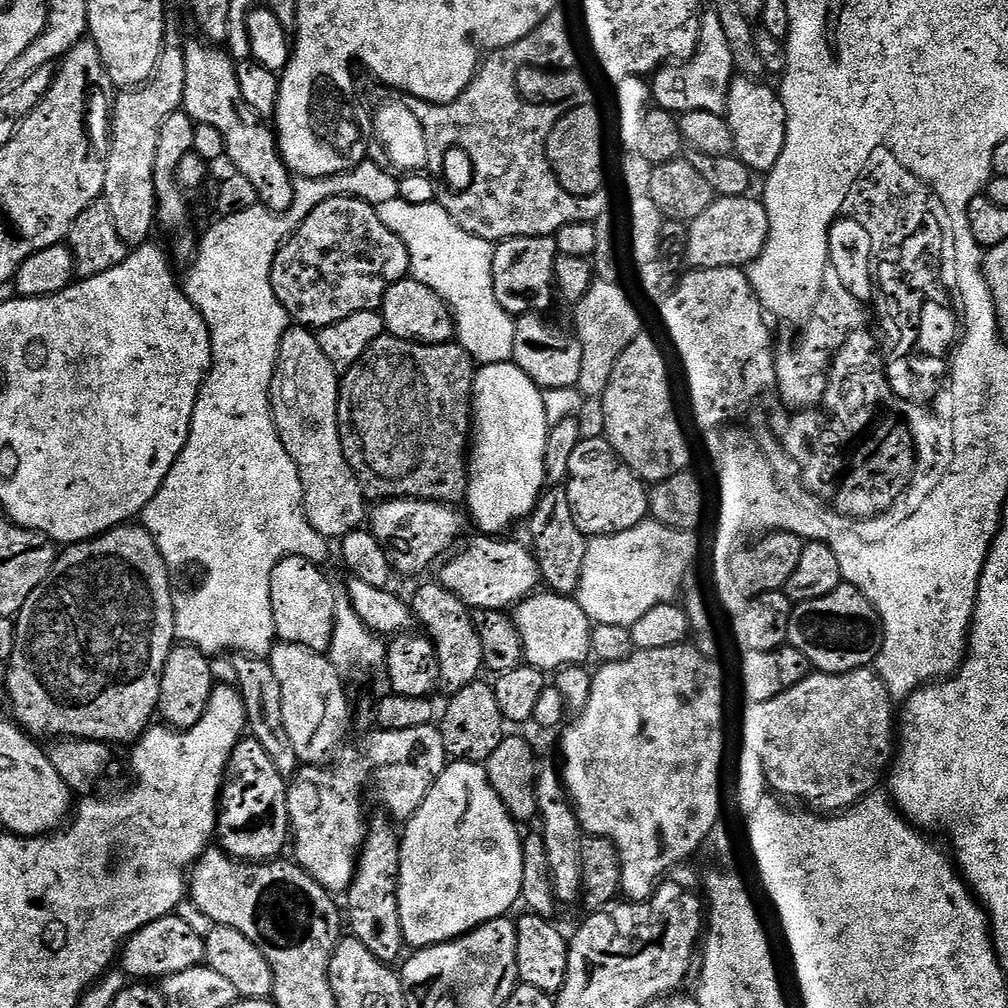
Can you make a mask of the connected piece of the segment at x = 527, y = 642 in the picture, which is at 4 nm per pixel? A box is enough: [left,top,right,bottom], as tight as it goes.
[510,590,592,674]

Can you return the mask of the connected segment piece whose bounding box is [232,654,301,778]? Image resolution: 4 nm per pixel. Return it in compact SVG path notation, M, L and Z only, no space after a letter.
M237 655L232 664L232 672L236 675L234 687L239 692L248 715L247 731L251 739L262 742L262 750L270 754L270 762L274 762L278 774L291 778L296 775L301 762L294 754L294 746L290 743L290 738L286 735L286 725L282 722L282 686L278 686L278 678L267 659L259 660L256 656L248 655Z

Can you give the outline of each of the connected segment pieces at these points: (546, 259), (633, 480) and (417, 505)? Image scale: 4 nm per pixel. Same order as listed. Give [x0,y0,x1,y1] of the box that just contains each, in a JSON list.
[[493,236,558,318],[563,438,649,537],[370,498,460,576]]

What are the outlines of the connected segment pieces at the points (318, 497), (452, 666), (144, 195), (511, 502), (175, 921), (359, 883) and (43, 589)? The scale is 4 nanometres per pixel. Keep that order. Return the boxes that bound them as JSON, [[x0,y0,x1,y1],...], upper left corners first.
[[270,326,366,542],[410,582,485,698],[103,26,184,250],[466,364,550,534],[118,914,204,982],[346,816,406,965],[7,526,178,746]]

